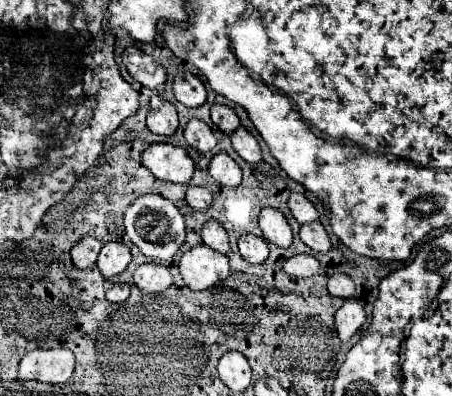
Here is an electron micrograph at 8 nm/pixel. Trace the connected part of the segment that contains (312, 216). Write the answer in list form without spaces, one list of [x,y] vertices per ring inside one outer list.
[[[292,193],[290,199],[288,199],[288,207],[290,207],[290,211],[292,211],[292,217],[294,217],[300,225],[318,219],[318,211],[314,209],[314,205],[312,205],[302,193]]]

